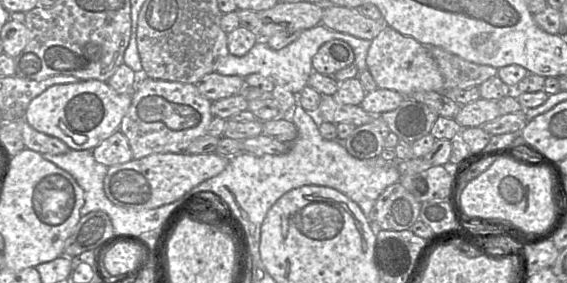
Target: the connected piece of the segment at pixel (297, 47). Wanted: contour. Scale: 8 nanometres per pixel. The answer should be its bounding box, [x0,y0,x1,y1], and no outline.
[215,24,372,96]

